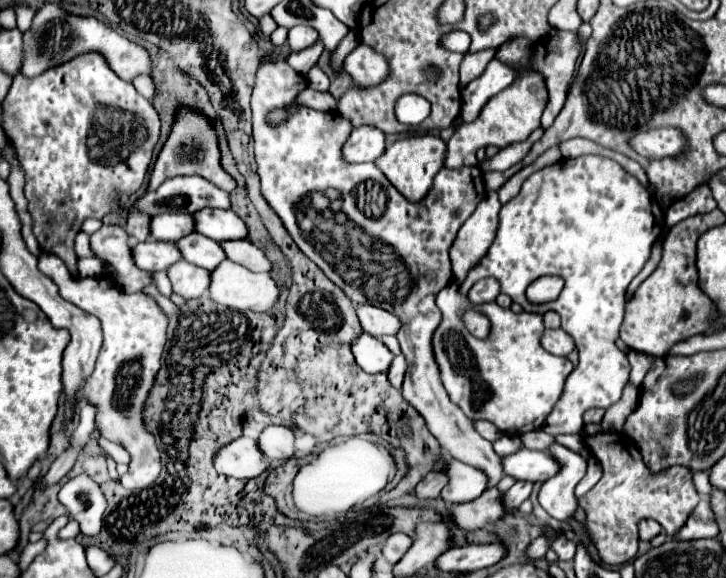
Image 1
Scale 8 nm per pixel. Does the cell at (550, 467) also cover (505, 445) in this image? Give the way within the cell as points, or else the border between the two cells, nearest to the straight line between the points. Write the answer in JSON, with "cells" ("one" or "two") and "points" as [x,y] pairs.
{"cells":"two","points":[[501,456],[511,455],[512,453],[516,453],[516,451],[519,451],[520,449],[524,448]]}

